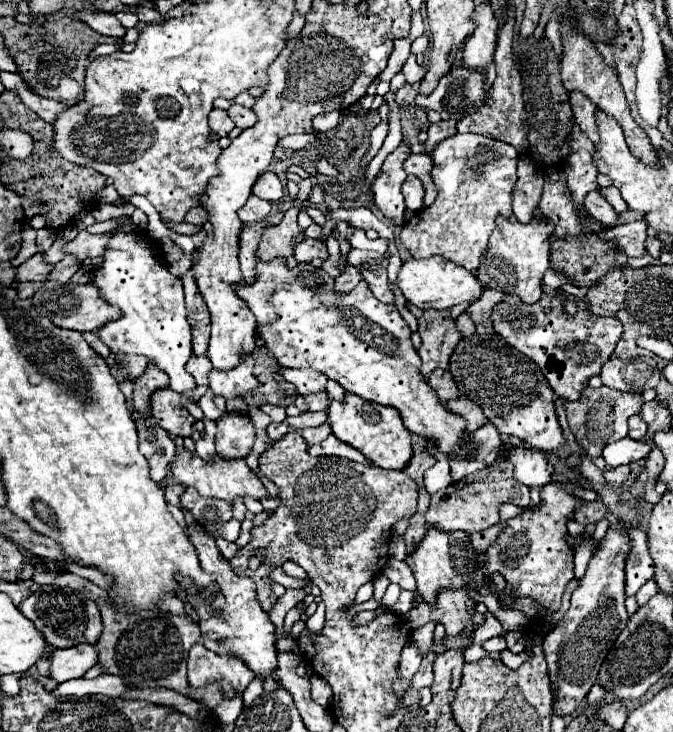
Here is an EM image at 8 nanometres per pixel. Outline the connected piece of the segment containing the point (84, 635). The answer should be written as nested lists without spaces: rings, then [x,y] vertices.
[[[43,585],[21,603],[21,613],[29,617],[53,647],[73,647],[77,643],[95,645],[101,635],[101,615],[95,601],[85,599],[69,587]]]

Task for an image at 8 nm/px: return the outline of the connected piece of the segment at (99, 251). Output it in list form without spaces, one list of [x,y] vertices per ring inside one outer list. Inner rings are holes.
[[[79,231],[77,239],[65,245],[65,253],[73,253],[75,257],[87,259],[87,257],[97,257],[103,255],[107,249],[107,243],[111,239],[111,233],[105,235],[93,235],[89,231]]]

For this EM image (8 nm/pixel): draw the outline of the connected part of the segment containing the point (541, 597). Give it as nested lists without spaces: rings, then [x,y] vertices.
[[[551,481],[549,485],[541,487],[541,503],[535,509],[525,509],[517,517],[509,519],[497,541],[485,551],[489,569],[487,581],[491,585],[491,593],[497,591],[493,583],[495,573],[501,573],[507,581],[505,589],[501,593],[495,593],[499,603],[501,597],[505,601],[531,597],[545,609],[561,607],[565,585],[573,579],[573,549],[565,541],[567,521],[573,519],[581,503],[583,501],[571,489],[565,489],[559,481]]]

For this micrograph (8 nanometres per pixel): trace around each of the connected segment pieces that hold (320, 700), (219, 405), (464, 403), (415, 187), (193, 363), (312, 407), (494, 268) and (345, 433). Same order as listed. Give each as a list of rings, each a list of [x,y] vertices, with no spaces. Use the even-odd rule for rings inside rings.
[[[315,677],[311,681],[311,699],[321,705],[321,707],[327,707],[329,701],[331,701],[331,689],[329,689],[329,683],[323,681],[321,677]]]
[[[208,389],[205,395],[199,400],[198,405],[204,416],[215,422],[226,411],[226,400],[221,396],[215,395],[211,389]]]
[[[459,395],[457,399],[447,401],[447,409],[467,419],[467,433],[477,431],[481,425],[485,425],[485,423],[489,421],[489,419],[483,415],[483,409],[481,409],[477,403],[473,403],[471,399],[467,399],[465,395]]]
[[[407,177],[403,183],[403,197],[409,211],[419,211],[423,207],[423,183],[417,177]]]
[[[191,357],[189,359],[189,363],[187,363],[187,371],[195,377],[195,383],[197,385],[209,385],[209,379],[207,379],[207,375],[209,375],[209,371],[213,369],[213,365],[211,365],[211,361],[207,359],[207,357]]]
[[[325,391],[305,395],[305,401],[309,405],[309,411],[325,411],[327,405],[329,405],[329,399],[327,399],[327,393]]]
[[[535,213],[533,219],[529,223],[521,223],[515,215],[511,217],[497,217],[497,227],[491,233],[489,239],[489,247],[487,253],[481,257],[481,265],[477,267],[477,279],[483,287],[489,289],[501,289],[503,293],[517,293],[521,297],[521,301],[525,303],[533,303],[541,299],[541,277],[545,275],[545,271],[549,269],[549,243],[551,243],[551,233],[553,233],[553,223],[549,219],[545,219],[541,213]]]
[[[349,395],[345,403],[331,401],[329,405],[329,425],[333,429],[333,435],[341,439],[343,443],[355,447],[363,453],[363,457],[381,469],[393,469],[403,471],[409,465],[409,459],[413,455],[411,449],[411,433],[403,427],[401,415],[393,407],[383,407],[377,403],[369,403],[357,395]]]

